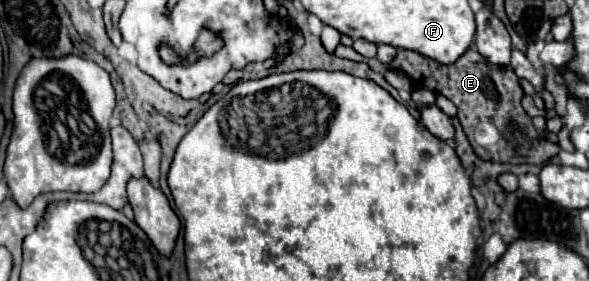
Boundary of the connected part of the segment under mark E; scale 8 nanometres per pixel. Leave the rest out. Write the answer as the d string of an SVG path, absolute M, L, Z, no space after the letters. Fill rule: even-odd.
M400 48L398 56L392 60L390 68L406 72L414 84L426 86L426 88L434 90L436 94L444 94L448 100L452 100L458 108L458 120L460 120L474 152L484 160L512 162L512 164L524 164L524 162L526 164L544 164L544 162L550 162L550 158L554 158L560 152L558 144L548 142L546 138L542 138L536 132L530 116L524 112L524 108L520 104L524 92L518 84L518 76L514 74L514 70L508 66L506 68L490 66L476 50L468 50L458 62L444 66L418 52ZM482 120L492 122L500 132L500 142L494 148L482 148L474 142L474 122L482 122Z

